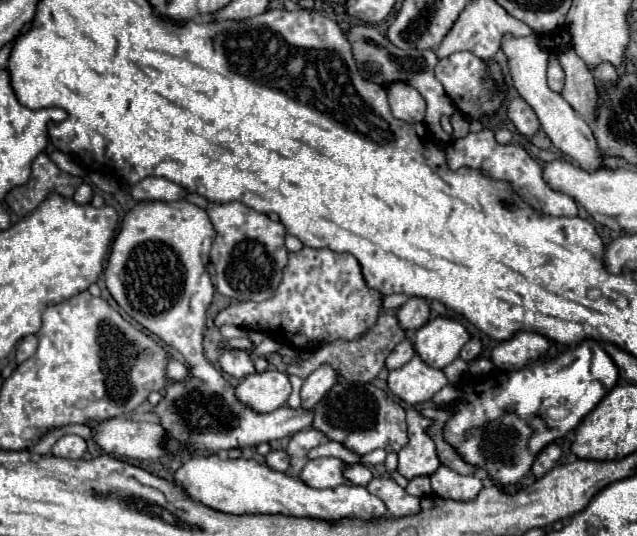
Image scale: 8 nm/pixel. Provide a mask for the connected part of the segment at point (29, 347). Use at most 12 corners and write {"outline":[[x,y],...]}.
{"outline":[[26,336],[16,348],[16,364],[36,352],[36,336]]}

